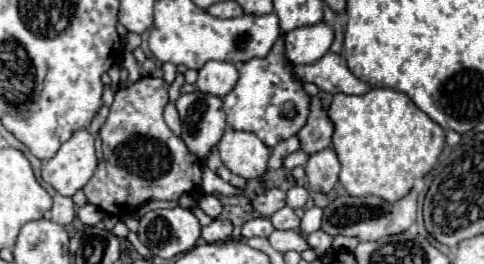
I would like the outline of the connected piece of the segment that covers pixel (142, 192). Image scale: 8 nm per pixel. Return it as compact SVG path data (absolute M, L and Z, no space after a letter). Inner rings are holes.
M144 76L128 88L122 88L114 96L114 104L110 106L110 114L100 128L102 140L102 162L98 164L94 176L82 188L88 202L98 206L102 212L112 216L130 216L148 200L178 200L182 194L196 192L200 188L202 164L200 160L188 152L186 144L166 126L162 118L162 110L168 102L168 84L162 78Z

